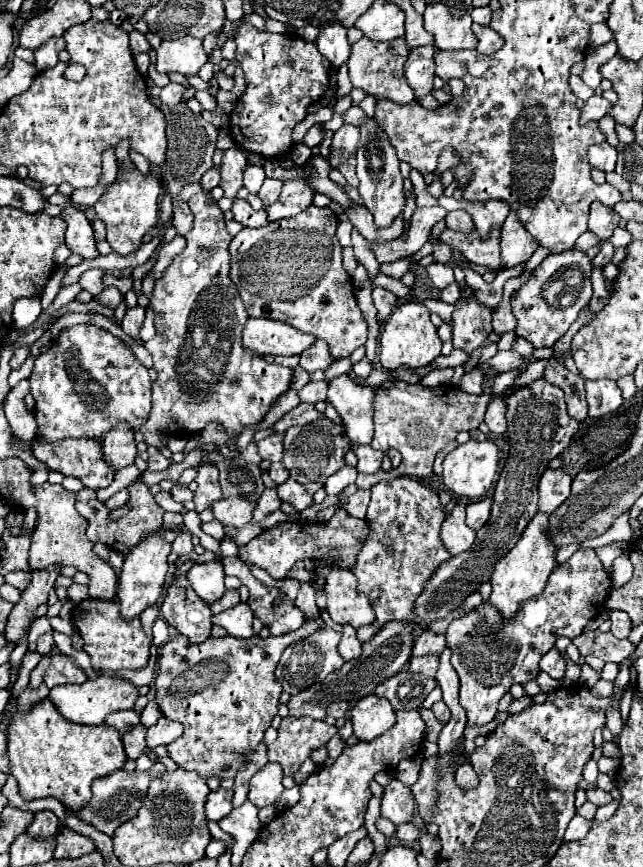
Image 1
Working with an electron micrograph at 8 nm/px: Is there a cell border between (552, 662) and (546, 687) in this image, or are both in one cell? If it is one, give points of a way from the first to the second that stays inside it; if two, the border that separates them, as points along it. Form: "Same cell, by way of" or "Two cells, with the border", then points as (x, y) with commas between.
Two cells, with the border (540, 670), (549, 674), (552, 678), (561, 681)

